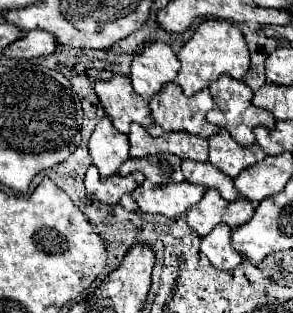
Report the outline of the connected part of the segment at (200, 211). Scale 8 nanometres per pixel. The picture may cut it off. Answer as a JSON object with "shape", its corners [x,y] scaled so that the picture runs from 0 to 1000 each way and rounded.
{"shape":[[[700,607],[686,645],[638,671],[638,716],[686,760],[706,754],[741,716],[782,716],[788,735],[809,735],[850,696],[863,696],[863,652],[836,633],[802,645],[768,645],[741,607]]]}

